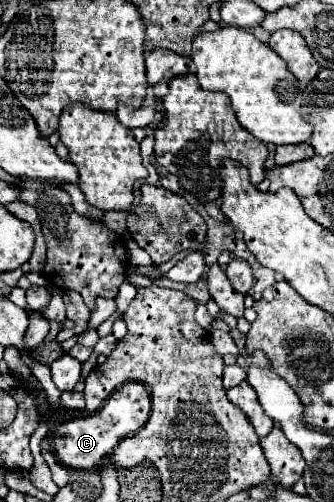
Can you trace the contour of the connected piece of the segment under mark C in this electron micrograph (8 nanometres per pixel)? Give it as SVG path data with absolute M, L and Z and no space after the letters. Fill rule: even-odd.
M126 382L112 392L112 396L104 402L104 406L84 418L74 418L70 422L62 422L54 426L54 454L58 462L66 468L78 470L98 470L102 460L118 446L120 440L138 432L150 414L150 394L146 392L144 384Z

